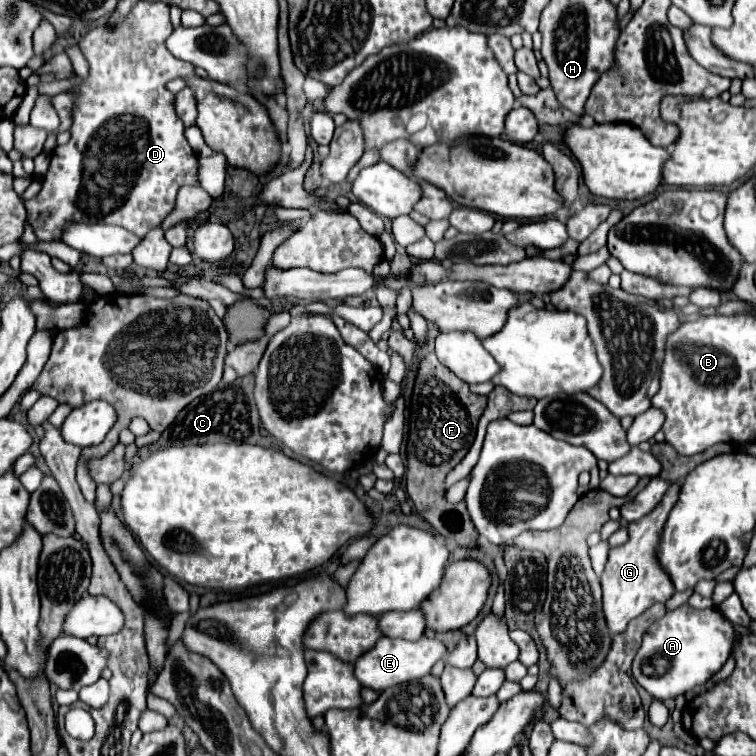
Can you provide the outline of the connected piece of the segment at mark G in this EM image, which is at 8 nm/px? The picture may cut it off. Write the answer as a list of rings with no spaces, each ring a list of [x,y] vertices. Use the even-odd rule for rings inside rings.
[[[678,484],[670,486],[670,490],[664,494],[662,502],[648,514],[646,518],[640,518],[638,522],[628,524],[628,542],[616,548],[610,548],[610,556],[606,562],[606,568],[600,576],[600,584],[604,590],[602,596],[602,612],[606,618],[606,626],[610,634],[622,634],[630,620],[638,618],[642,612],[646,612],[656,602],[666,602],[676,592],[670,578],[664,574],[656,560],[656,546],[660,542],[662,526],[668,518],[668,512],[676,504],[678,498]]]

